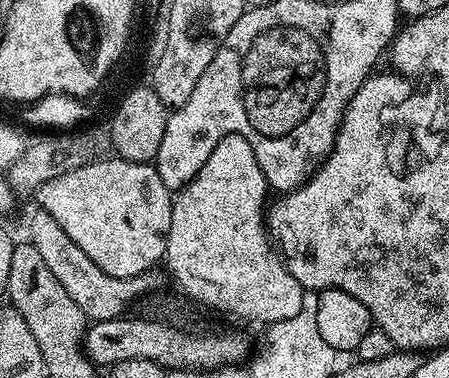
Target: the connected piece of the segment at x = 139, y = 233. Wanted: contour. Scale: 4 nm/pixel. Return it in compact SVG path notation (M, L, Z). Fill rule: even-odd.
M119 157L100 159L84 163L54 181L46 181L38 192L39 210L50 213L58 225L66 231L67 236L86 253L99 269L108 273L111 278L128 279L147 275L151 267L164 258L166 241L170 233L170 213L172 212L173 192L162 185L152 163L135 163Z

